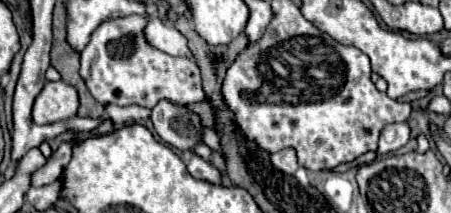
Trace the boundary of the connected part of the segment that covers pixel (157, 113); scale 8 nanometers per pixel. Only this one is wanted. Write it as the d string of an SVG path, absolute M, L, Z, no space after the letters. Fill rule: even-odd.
M162 101L158 103L158 107L152 109L150 119L162 141L180 151L192 151L194 145L202 141L202 123L198 115L194 115L186 107Z

